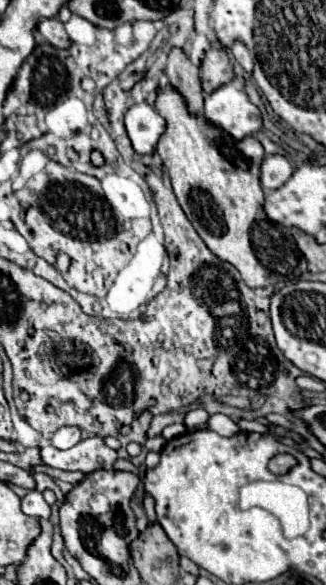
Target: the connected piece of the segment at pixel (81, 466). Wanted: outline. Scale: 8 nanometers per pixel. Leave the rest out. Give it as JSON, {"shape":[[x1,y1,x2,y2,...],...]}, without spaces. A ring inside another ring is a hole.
{"shape":[[102,437,82,439,78,445,62,451,54,445,46,445,40,451,42,461,56,469,92,473,96,469,112,469,116,461,116,451,112,451]]}

